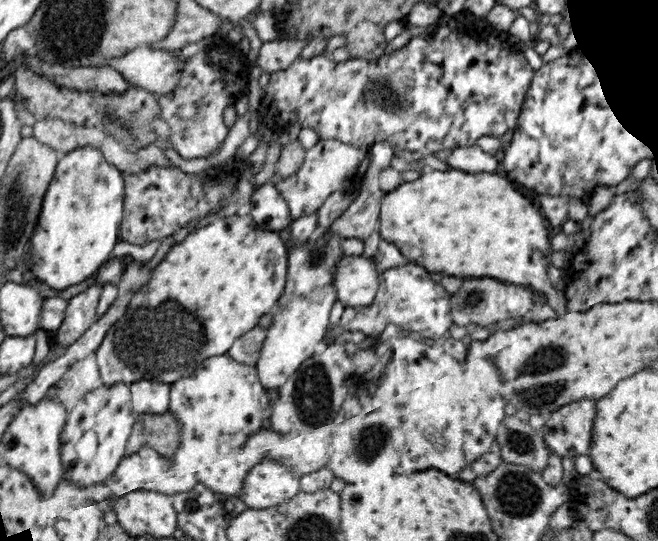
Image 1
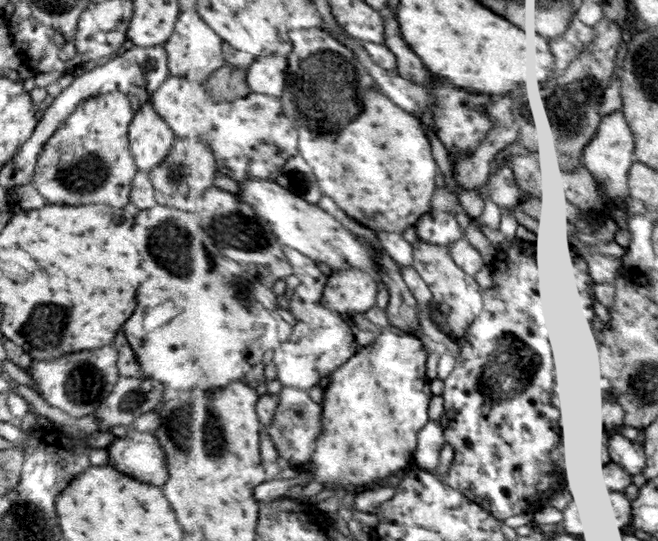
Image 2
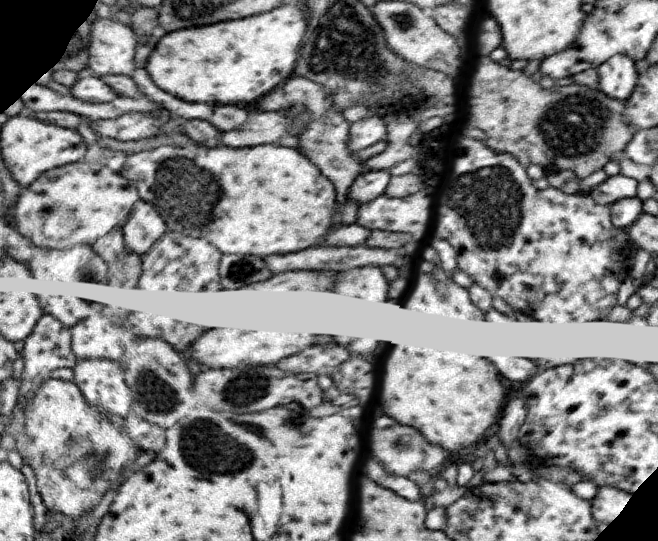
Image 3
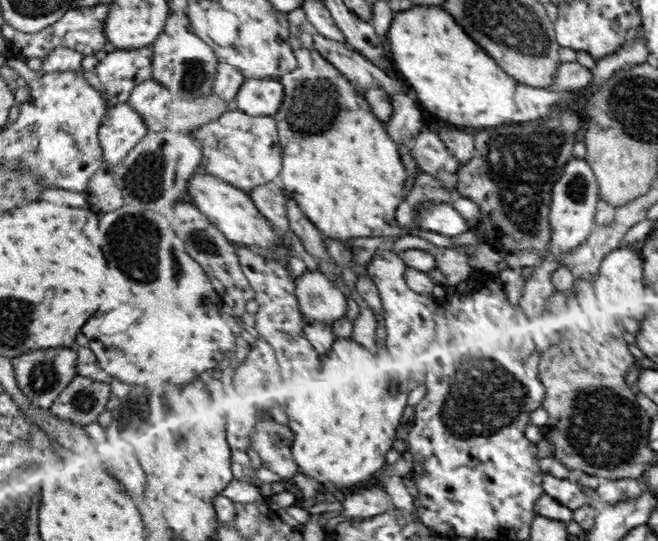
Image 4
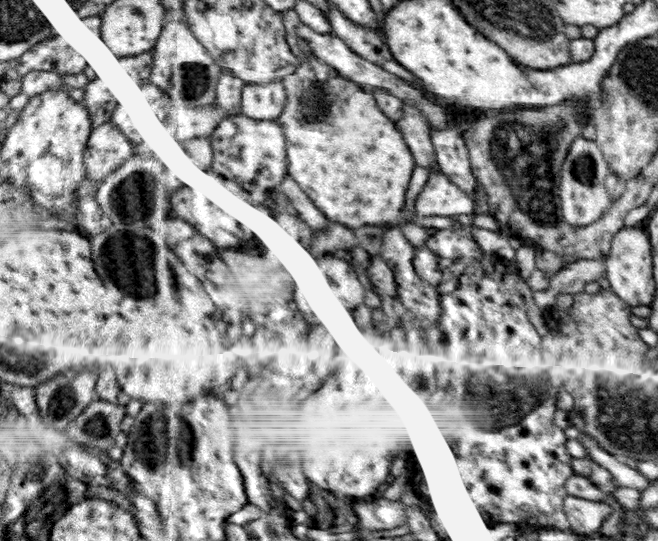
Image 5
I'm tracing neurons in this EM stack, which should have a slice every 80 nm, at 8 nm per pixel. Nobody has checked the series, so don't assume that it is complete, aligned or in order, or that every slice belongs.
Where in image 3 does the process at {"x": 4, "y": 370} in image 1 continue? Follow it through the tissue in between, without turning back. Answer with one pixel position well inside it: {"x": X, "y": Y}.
{"x": 92, "y": 87}

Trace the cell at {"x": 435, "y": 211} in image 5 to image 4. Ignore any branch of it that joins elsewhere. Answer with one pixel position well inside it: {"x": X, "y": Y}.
{"x": 440, "y": 217}

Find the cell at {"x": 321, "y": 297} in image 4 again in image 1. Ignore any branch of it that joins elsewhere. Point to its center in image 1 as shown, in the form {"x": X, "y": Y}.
{"x": 356, "y": 277}

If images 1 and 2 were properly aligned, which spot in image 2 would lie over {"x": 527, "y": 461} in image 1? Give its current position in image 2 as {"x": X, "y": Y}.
{"x": 117, "y": 403}

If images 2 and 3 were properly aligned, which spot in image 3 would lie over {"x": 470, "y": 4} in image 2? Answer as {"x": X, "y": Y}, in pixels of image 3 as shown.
{"x": 194, "y": 35}

